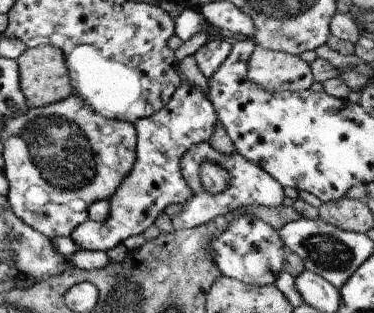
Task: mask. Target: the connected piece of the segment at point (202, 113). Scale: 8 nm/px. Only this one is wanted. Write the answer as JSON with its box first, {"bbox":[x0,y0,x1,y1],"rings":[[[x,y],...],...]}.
{"bbox":[71,81,217,251],"rings":[[[186,81],[177,87],[163,109],[138,119],[134,123],[137,131],[135,165],[117,191],[108,199],[111,213],[107,221],[95,223],[87,219],[71,233],[71,239],[79,250],[109,251],[128,237],[142,234],[147,227],[151,227],[167,205],[183,204],[191,198],[193,189],[183,179],[180,158],[191,145],[208,141],[213,135],[217,121],[215,108],[205,92]]]}

